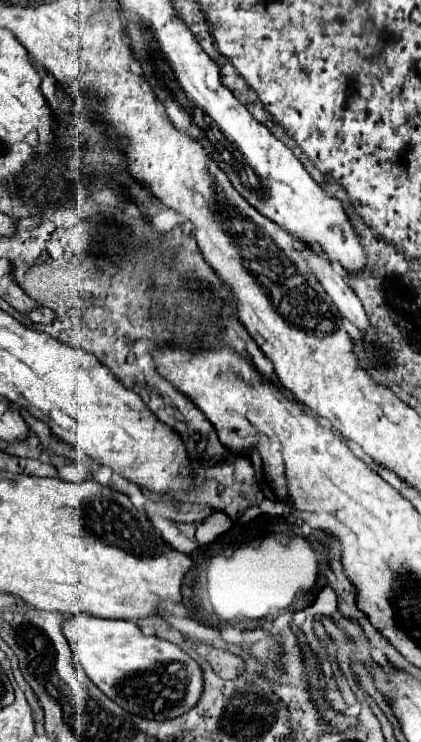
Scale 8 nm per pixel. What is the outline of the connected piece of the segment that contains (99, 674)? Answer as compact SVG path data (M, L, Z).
M72 616L64 622L62 632L70 644L72 658L78 662L88 678L110 698L116 700L124 710L130 714L148 718L148 720L172 720L188 710L192 710L204 690L204 678L202 678L202 668L198 662L188 656L184 650L180 650L176 644L162 640L158 636L146 636L142 630L126 620L102 620L94 616Z

